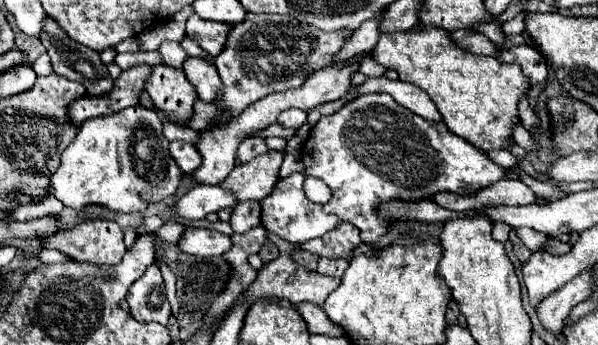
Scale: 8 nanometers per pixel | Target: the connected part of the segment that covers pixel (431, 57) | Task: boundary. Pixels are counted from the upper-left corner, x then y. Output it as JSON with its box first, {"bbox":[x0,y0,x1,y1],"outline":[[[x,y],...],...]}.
{"bbox":[373,26,531,152],"outline":[[[423,26],[421,30],[407,30],[397,34],[381,34],[373,50],[373,58],[385,68],[395,70],[399,74],[399,80],[411,82],[421,90],[425,90],[435,102],[437,110],[441,112],[443,122],[453,134],[469,140],[473,146],[481,148],[483,152],[507,150],[511,144],[515,144],[513,128],[519,124],[519,100],[525,94],[529,94],[531,88],[529,80],[523,76],[517,64],[501,64],[493,56],[469,54],[457,48],[449,40],[449,34],[443,28],[433,28],[433,26]]]}

